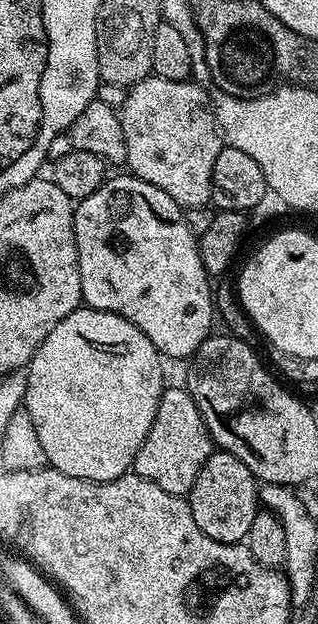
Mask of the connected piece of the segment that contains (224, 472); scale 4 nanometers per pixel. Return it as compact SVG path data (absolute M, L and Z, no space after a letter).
M221 449L211 450L188 496L196 525L200 525L212 541L242 543L249 536L252 521L260 514L258 488L254 474L248 465L244 465L244 461Z

